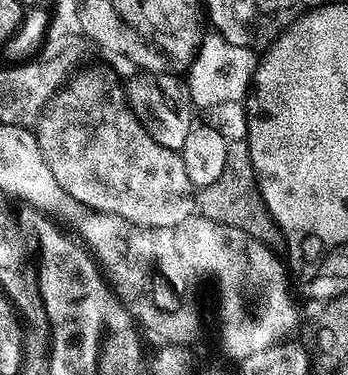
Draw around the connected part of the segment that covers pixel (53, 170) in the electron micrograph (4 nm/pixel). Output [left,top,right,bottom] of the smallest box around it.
[34,69,198,227]

